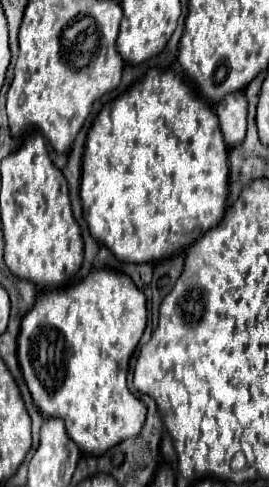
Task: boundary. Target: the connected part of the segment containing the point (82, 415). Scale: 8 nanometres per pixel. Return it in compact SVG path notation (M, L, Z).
M97 268L93 270L87 278L83 278L79 284L75 286L67 286L67 288L51 288L51 290L45 290L41 296L37 296L33 308L25 314L25 320L21 322L21 332L19 332L19 340L17 340L17 358L19 358L19 364L21 364L21 372L23 372L23 378L29 386L29 392L33 396L33 402L35 406L41 410L41 414L45 416L55 416L55 418L61 418L65 422L65 428L67 428L67 434L69 438L79 446L79 450L83 454L89 454L89 456L99 456L103 454L105 450L117 446L119 442L127 440L127 438L137 438L143 424L145 424L145 416L147 416L147 406L135 398L129 390L127 390L127 370L129 370L129 358L145 330L145 324L147 324L147 310L145 310L145 294L133 284L133 280L125 274L119 274L119 272L113 272L111 268Z

